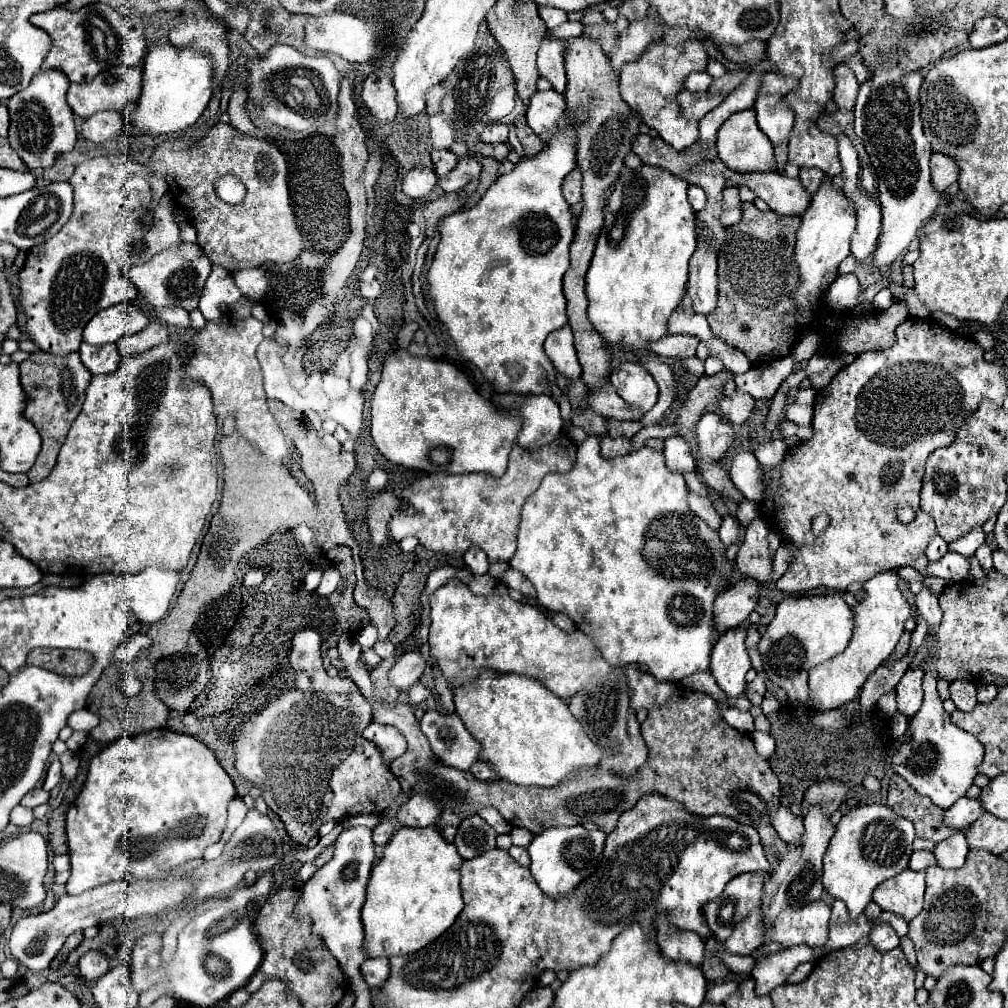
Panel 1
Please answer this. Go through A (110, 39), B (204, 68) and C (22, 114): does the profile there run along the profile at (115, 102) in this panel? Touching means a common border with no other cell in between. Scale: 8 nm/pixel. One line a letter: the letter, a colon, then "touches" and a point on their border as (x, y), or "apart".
A: touches (103, 70)
B: touches (141, 90)
C: touches (67, 101)

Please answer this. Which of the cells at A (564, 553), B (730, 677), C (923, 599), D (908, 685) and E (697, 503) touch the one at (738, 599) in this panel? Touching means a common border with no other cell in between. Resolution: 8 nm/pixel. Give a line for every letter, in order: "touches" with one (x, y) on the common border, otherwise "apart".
A: touches (712, 613)
B: touches (727, 630)
C: apart
D: apart
E: apart

